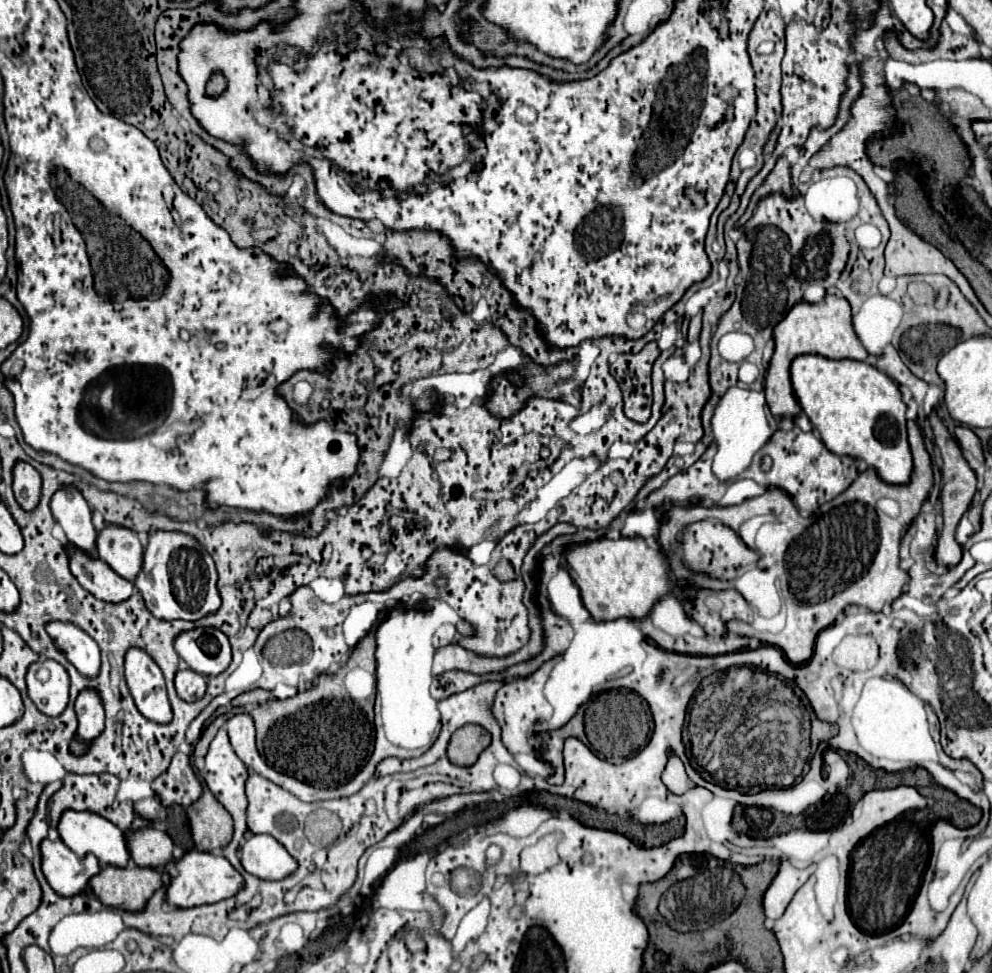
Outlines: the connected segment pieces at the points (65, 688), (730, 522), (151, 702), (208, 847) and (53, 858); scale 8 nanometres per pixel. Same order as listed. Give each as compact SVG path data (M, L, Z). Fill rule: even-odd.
M45 659L39 663L33 663L27 673L27 689L31 701L37 705L37 709L49 717L57 717L65 711L69 703L69 675L67 671L53 659ZM39 669L49 671L49 679L41 681L37 677Z
M907 423L909 431L909 443L913 451L913 475L911 485L887 485L883 483L873 469L863 471L847 491L843 491L835 501L829 501L827 505L821 505L817 513L811 515L811 519L803 519L797 511L797 507L791 503L789 495L785 495L781 489L769 489L759 497L747 499L733 507L691 507L685 509L683 505L673 505L667 513L667 525L663 525L659 533L659 541L663 551L669 555L669 561L673 565L673 551L675 551L675 565L673 575L677 583L685 585L703 585L709 589L735 589L739 591L751 607L759 615L777 615L781 611L781 605L785 601L787 605L787 623L781 633L759 633L757 637L773 647L779 647L787 661L793 665L803 665L813 655L815 637L819 631L829 627L835 617L847 607L847 605L861 605L869 611L881 611L885 605L891 605L895 599L901 597L903 587L909 583L909 575L905 569L901 569L901 557L899 547L905 529L913 523L913 519L919 515L923 501L929 497L933 489L933 471L931 471L931 459L923 445L923 435L917 423ZM879 497L893 497L901 505L901 515L897 519L891 519L887 515L879 515L875 503ZM773 513L779 523L769 523L761 527L757 533L757 547L759 547L759 565L755 569L745 571L739 579L715 579L701 571L691 571L681 557L681 533L687 525L703 521L703 519L717 519L723 525L731 529L739 529L741 523L745 523L749 517L755 515L767 515ZM823 575L831 575L831 581L843 581L841 589L837 589L831 597L811 603L807 597L815 597L815 593L823 593ZM787 581L795 581L795 597L791 597L791 585Z
M129 649L125 657L125 679L137 709L147 719L167 725L173 719L161 669L141 649Z
M203 785L203 797L187 809L191 833L195 847L199 851L211 853L213 849L223 849L233 837L233 821L227 809L211 797L211 791Z
M49 841L41 843L43 873L57 895L73 897L89 889L89 879L101 871L95 855L87 855L83 861L63 843Z

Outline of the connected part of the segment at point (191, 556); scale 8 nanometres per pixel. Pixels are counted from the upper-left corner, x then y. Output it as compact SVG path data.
M155 531L149 535L149 545L143 555L143 573L135 579L135 587L141 591L151 615L161 621L199 621L221 607L215 563L211 555L185 533Z

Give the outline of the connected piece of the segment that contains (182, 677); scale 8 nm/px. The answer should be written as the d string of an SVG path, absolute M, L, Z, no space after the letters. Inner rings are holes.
M191 669L177 673L175 687L177 687L179 697L183 701L189 701L189 703L197 701L197 699L201 699L205 695L205 679L199 673L191 671Z

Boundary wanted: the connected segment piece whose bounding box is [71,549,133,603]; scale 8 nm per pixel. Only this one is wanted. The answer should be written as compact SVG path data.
M73 549L71 555L71 573L77 577L83 589L107 603L121 603L133 595L133 585L123 581L105 561L87 561L83 553Z

